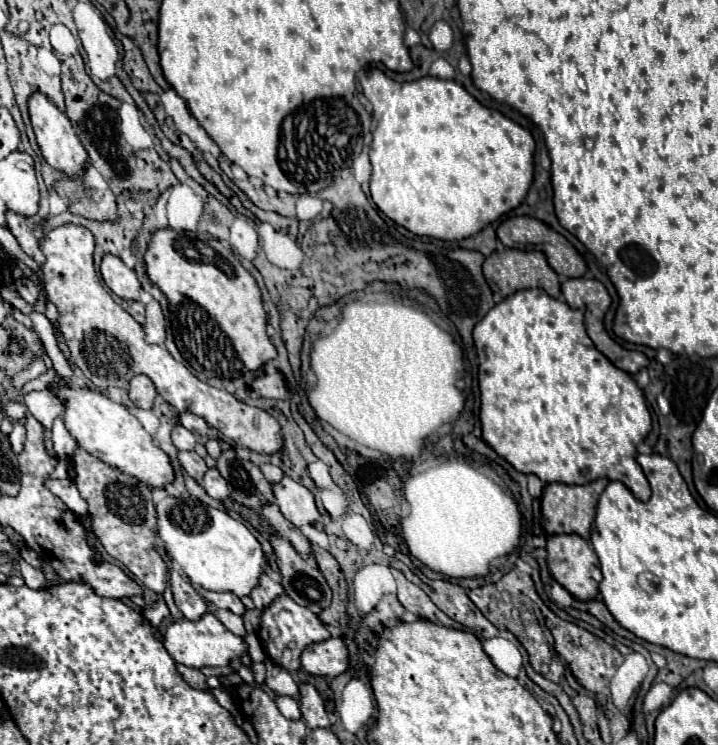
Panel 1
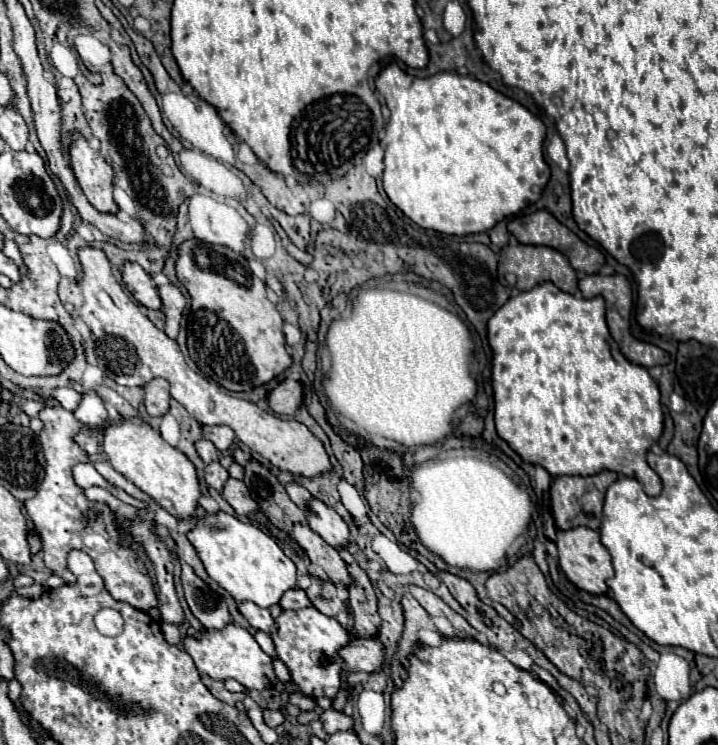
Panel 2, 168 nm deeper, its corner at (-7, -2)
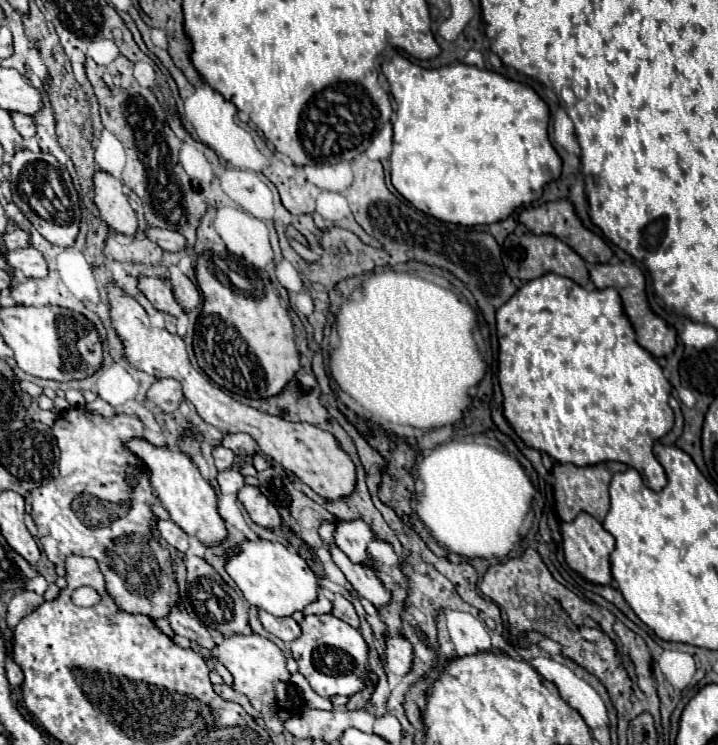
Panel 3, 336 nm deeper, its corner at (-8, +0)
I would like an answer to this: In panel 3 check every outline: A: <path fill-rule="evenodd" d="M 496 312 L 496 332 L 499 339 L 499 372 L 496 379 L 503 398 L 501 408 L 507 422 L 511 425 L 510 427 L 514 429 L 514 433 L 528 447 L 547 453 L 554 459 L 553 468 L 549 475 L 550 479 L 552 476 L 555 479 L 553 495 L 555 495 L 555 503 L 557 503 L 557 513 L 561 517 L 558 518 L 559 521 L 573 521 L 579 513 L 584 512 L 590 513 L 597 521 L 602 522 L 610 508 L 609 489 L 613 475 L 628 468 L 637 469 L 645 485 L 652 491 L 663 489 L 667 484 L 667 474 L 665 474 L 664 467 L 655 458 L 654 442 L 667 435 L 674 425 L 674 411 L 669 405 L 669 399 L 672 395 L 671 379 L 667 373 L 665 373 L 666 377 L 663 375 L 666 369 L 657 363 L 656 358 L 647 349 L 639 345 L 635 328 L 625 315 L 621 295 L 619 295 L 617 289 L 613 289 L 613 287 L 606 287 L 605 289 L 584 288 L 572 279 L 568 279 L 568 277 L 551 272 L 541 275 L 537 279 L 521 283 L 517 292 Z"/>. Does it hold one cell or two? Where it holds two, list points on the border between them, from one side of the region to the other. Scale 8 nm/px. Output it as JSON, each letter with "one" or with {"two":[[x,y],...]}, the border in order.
{"A":{"two":[[554,462],[571,462],[579,466],[585,466],[603,461],[620,461],[628,467]]}}

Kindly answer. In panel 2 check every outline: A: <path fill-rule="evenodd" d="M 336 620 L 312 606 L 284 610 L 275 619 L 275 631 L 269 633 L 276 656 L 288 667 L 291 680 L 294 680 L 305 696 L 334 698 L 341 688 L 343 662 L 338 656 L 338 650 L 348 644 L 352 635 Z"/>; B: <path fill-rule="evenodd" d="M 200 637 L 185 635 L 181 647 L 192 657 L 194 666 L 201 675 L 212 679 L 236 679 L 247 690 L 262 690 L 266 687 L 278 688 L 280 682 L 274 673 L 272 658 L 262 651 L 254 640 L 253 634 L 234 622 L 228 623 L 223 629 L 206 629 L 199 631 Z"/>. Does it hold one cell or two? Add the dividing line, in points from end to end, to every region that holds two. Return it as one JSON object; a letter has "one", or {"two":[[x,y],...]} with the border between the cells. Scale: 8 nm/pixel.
{"A":"one","B":"one"}

